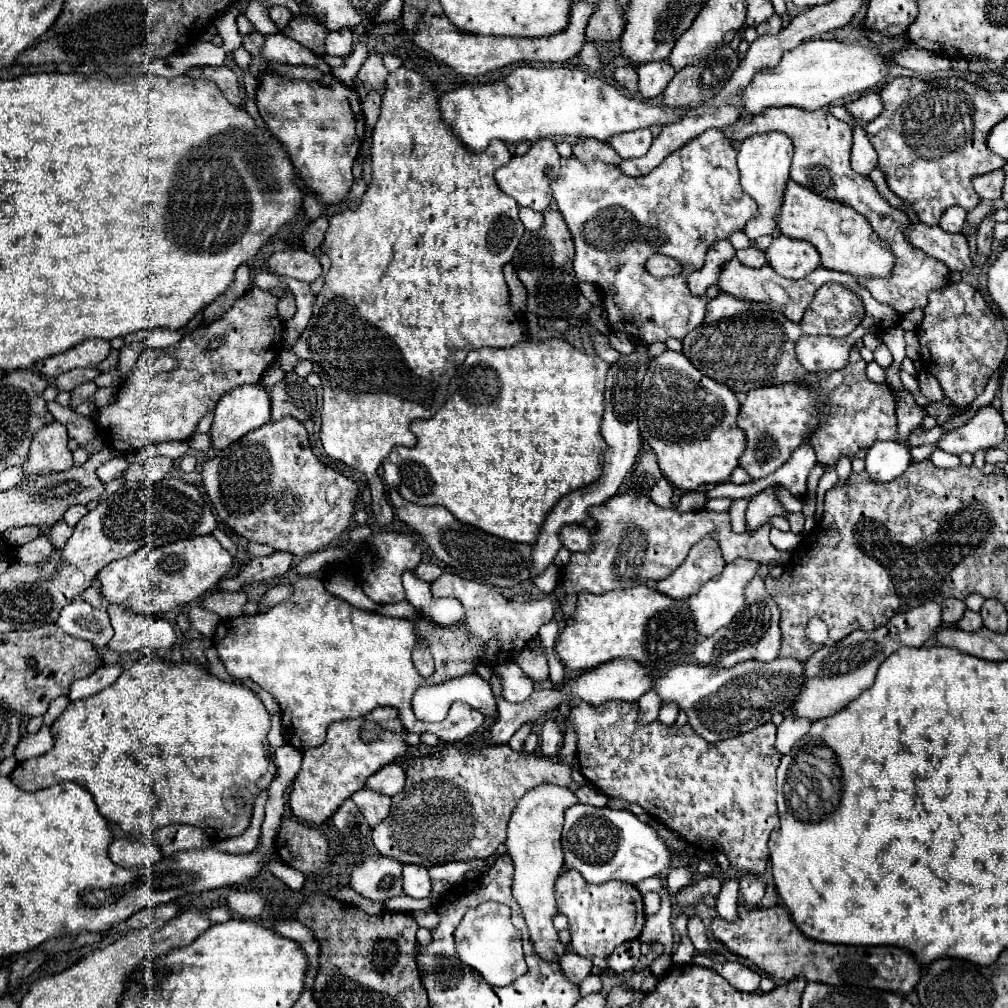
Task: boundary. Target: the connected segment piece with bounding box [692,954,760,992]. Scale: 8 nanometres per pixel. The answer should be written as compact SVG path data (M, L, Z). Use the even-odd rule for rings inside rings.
M696 954L692 958L692 964L698 966L708 966L712 968L716 974L720 974L728 984L732 984L736 990L740 992L756 992L758 984L760 984L760 974L736 960L728 960L728 962L718 962L714 958L710 958L708 954Z

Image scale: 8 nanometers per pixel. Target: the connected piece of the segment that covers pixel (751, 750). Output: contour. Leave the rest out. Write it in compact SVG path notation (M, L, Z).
M620 700L600 704L600 708L580 702L570 710L568 720L578 734L580 772L588 782L600 788L602 794L638 804L652 818L672 828L696 848L712 854L724 852L730 866L738 872L748 872L754 876L764 874L768 864L766 844L770 834L780 826L776 810L776 768L780 764L780 754L774 748L776 726L772 722L766 722L744 736L736 736L720 744L708 744L692 728L688 728L688 724L682 728L666 728L660 722L638 726L636 704Z

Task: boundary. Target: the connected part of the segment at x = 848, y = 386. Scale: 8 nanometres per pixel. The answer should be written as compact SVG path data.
M850 348L850 360L840 372L814 376L808 386L826 402L828 410L820 416L818 430L812 436L820 464L834 466L838 458L854 458L860 450L868 450L876 440L896 438L896 396L888 384L876 384L866 378L866 362L862 364L860 350Z

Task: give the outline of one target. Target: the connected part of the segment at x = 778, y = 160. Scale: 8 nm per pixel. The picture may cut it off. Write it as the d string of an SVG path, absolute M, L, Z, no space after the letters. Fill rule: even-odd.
M768 132L768 134L754 134L750 138L746 138L740 144L738 150L738 170L740 170L740 184L744 188L746 194L750 194L756 204L758 204L758 216L754 220L750 220L744 228L746 236L754 242L758 236L764 234L772 234L776 230L776 222L774 218L780 212L780 200L784 194L784 186L788 182L788 172L790 172L790 162L792 162L792 154L794 154L794 146L792 140L788 140L788 136L784 136L782 132Z

